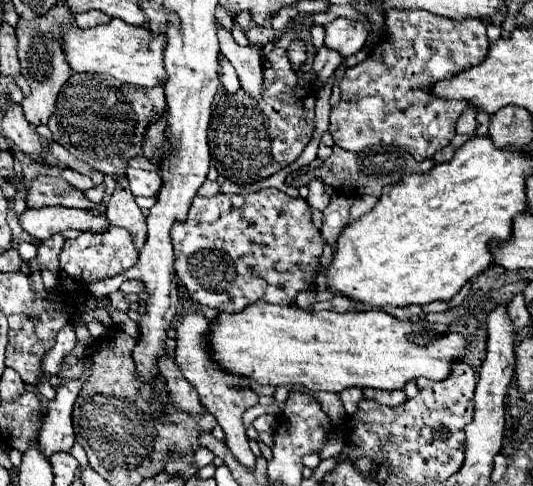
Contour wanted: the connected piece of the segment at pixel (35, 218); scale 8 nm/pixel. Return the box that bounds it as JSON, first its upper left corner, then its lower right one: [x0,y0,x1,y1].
[20,209,110,239]

